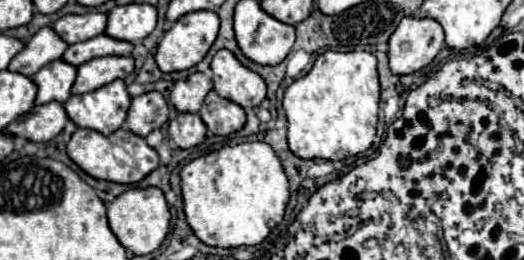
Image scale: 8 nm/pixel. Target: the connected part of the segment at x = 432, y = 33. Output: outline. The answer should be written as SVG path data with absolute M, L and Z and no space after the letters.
M405 16L389 38L389 68L397 76L425 68L443 48L445 36L439 22L431 18Z

